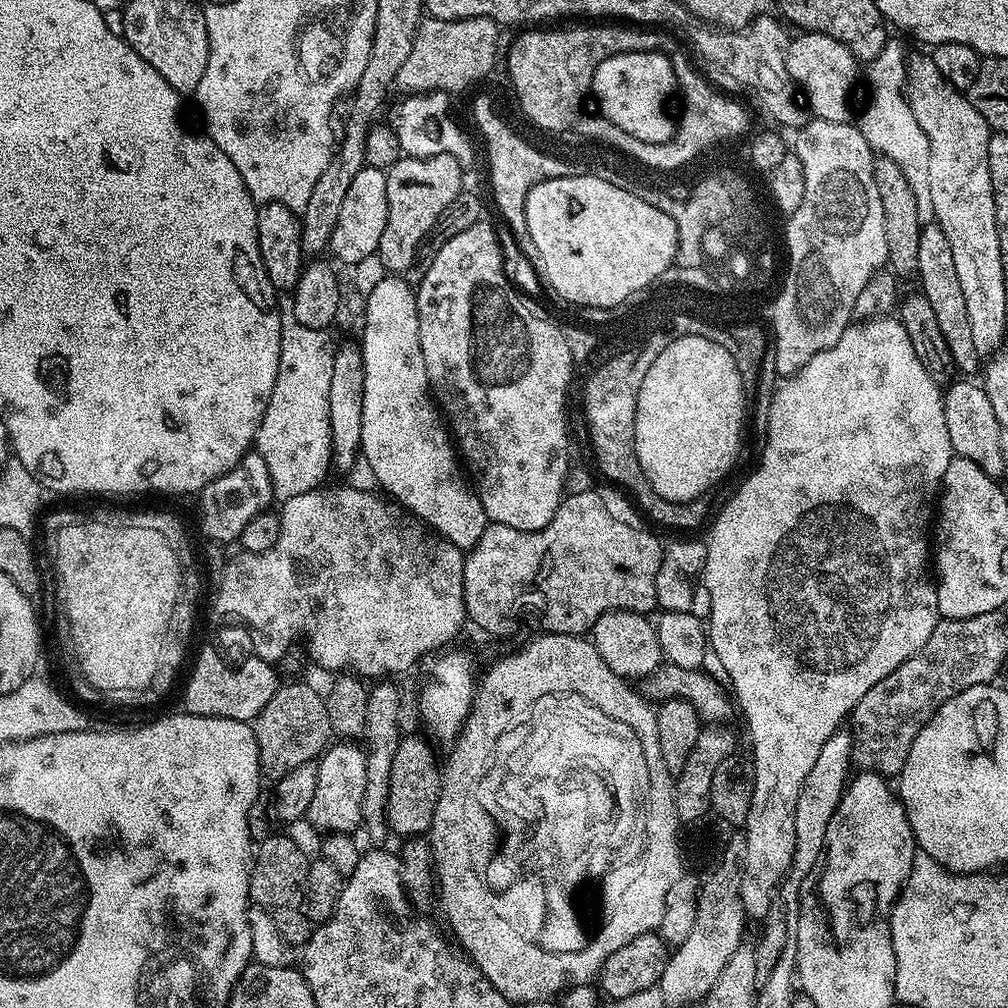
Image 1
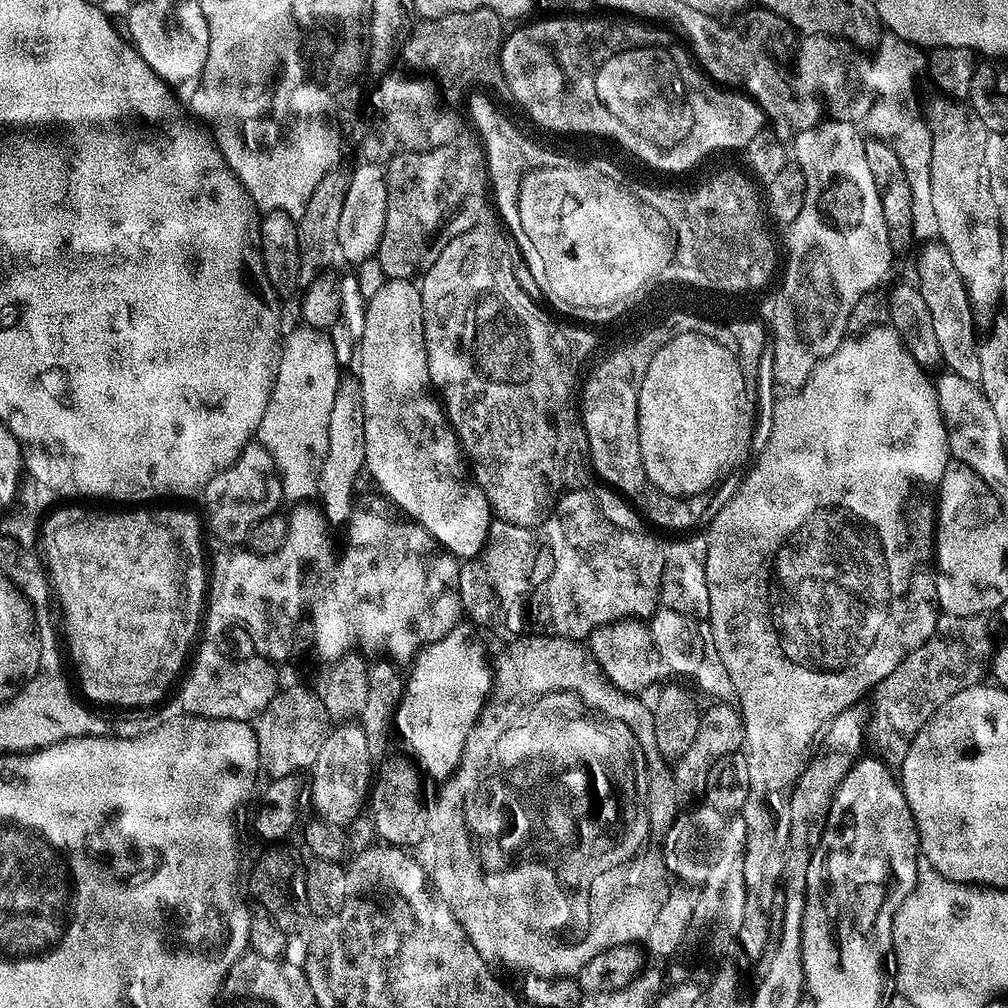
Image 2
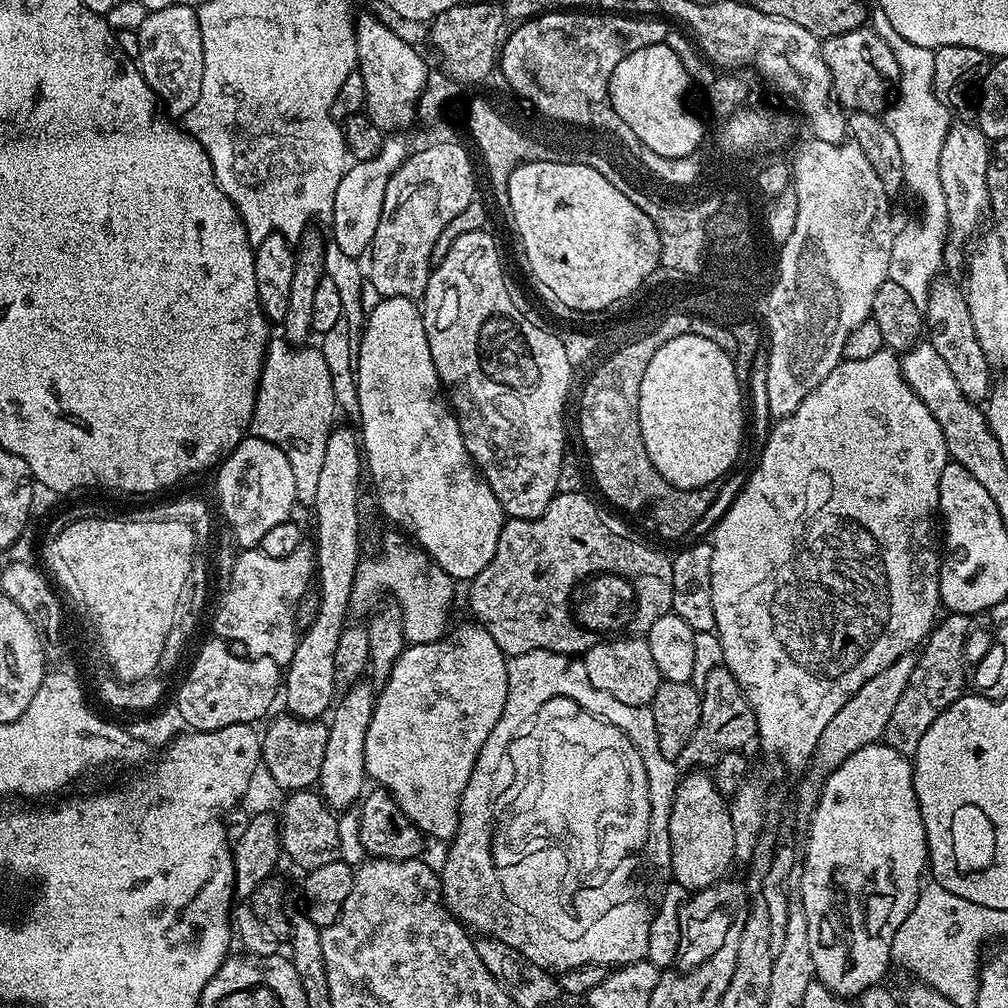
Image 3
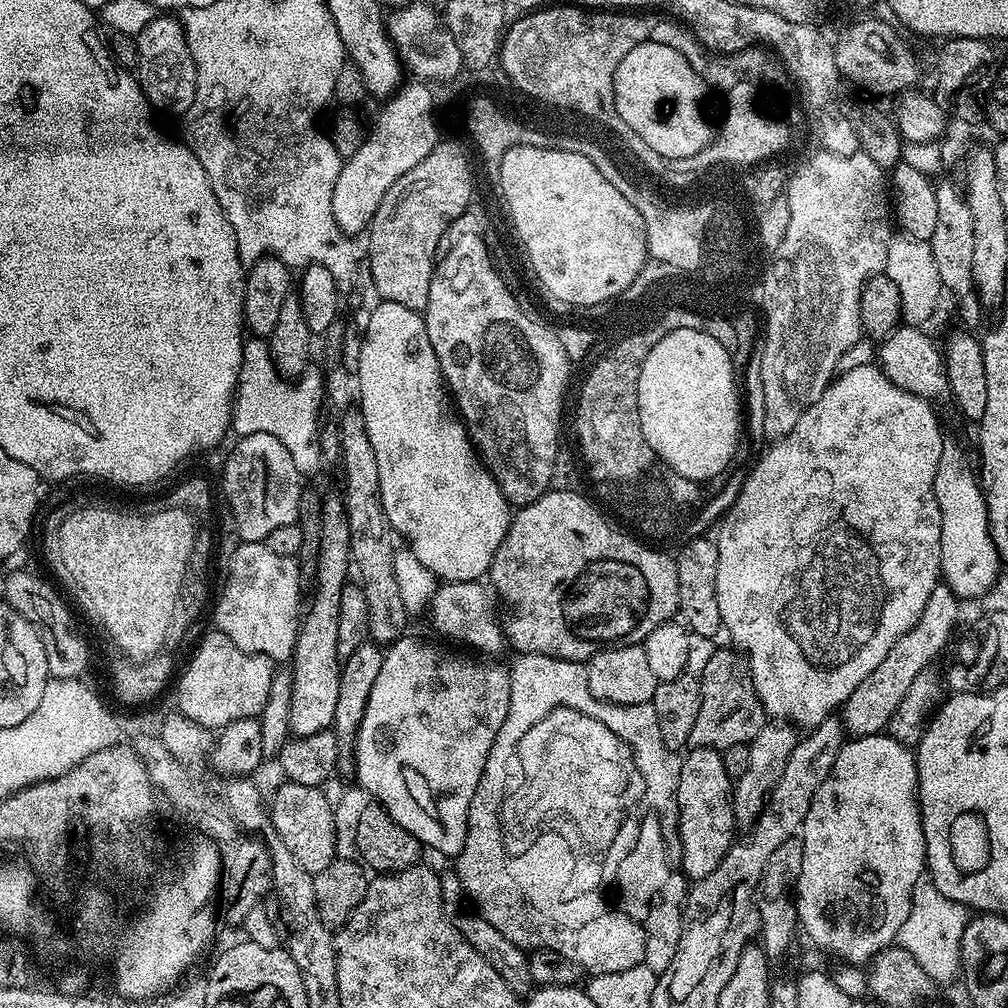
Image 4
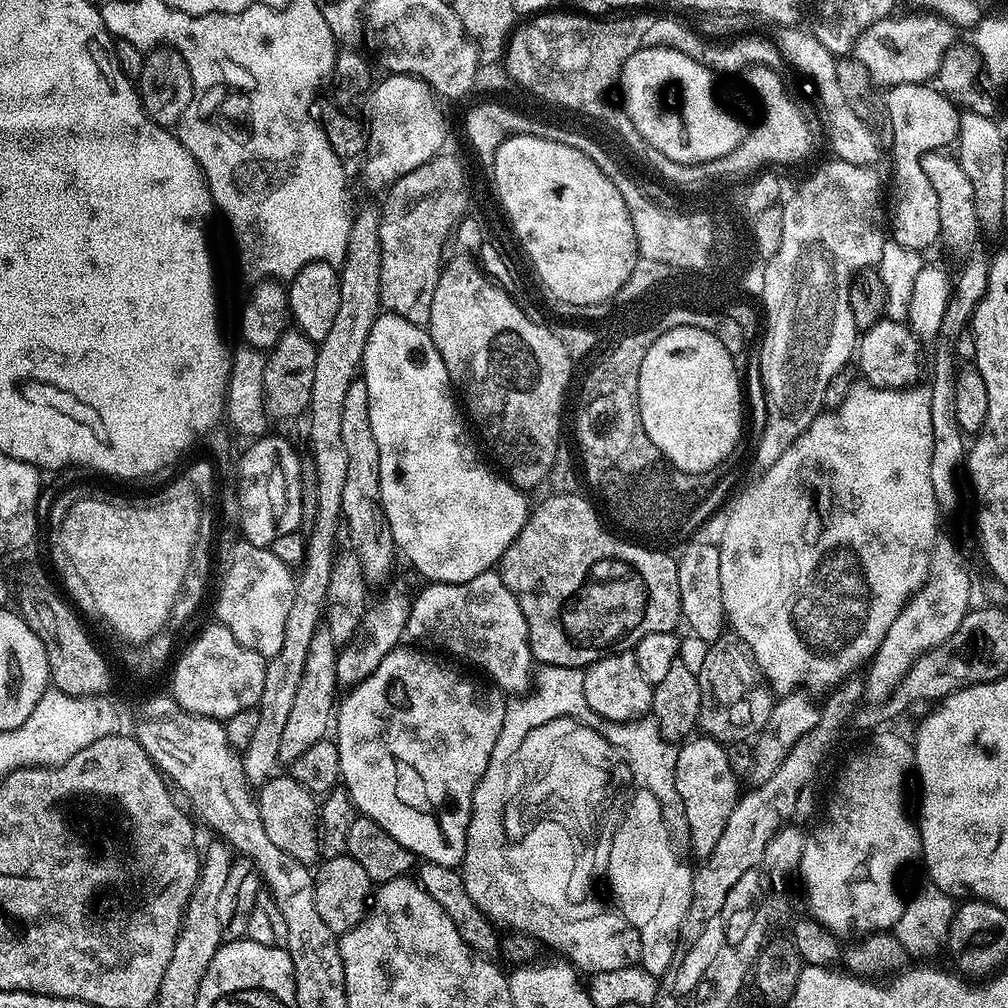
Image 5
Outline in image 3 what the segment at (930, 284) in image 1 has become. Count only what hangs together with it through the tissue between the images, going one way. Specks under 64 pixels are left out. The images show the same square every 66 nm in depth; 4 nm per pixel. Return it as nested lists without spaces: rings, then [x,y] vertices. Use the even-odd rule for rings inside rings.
[[[944,274],[937,275],[930,286],[926,309],[926,340],[946,362],[954,382],[958,382],[958,390],[962,390],[968,400],[987,401],[994,387],[994,380],[993,377],[988,377],[990,365],[975,338],[965,289],[959,283],[956,285],[954,281],[947,280]]]

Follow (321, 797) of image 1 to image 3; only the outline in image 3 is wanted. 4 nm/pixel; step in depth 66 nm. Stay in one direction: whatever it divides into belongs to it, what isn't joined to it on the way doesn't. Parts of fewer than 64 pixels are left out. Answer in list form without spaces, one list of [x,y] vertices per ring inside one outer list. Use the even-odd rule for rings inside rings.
[[[357,682],[345,692],[348,693],[344,697],[341,695],[335,701],[330,712],[332,720],[330,719],[328,724],[326,755],[322,758],[322,770],[318,781],[320,796],[323,797],[328,807],[333,810],[351,809],[365,795],[364,747],[366,746],[366,730],[377,697],[373,685],[368,682]]]

